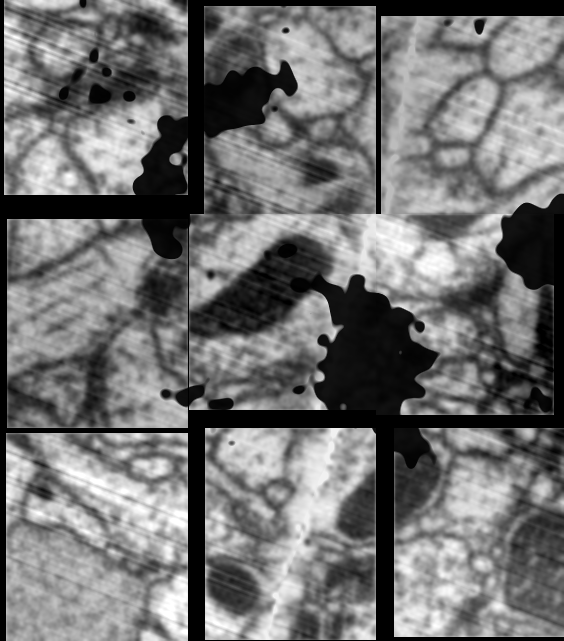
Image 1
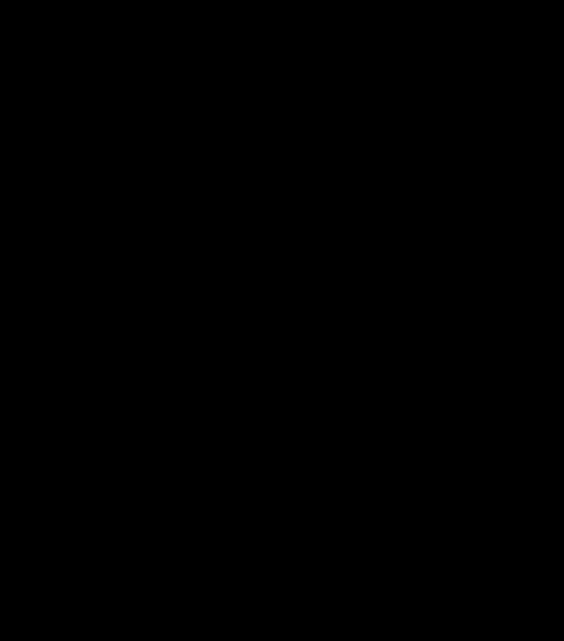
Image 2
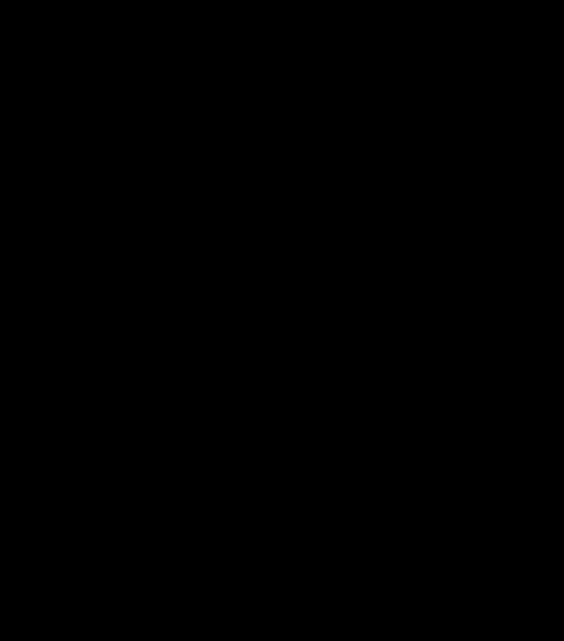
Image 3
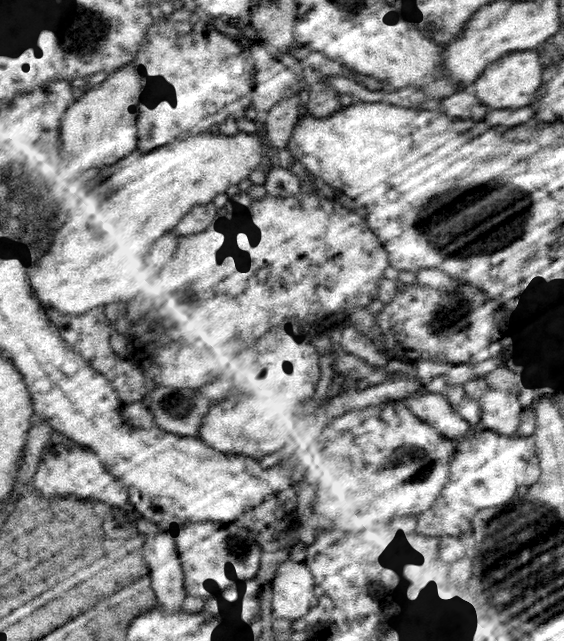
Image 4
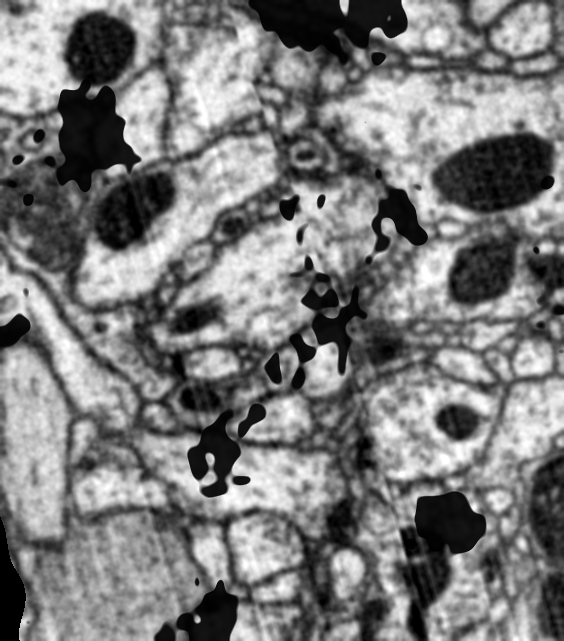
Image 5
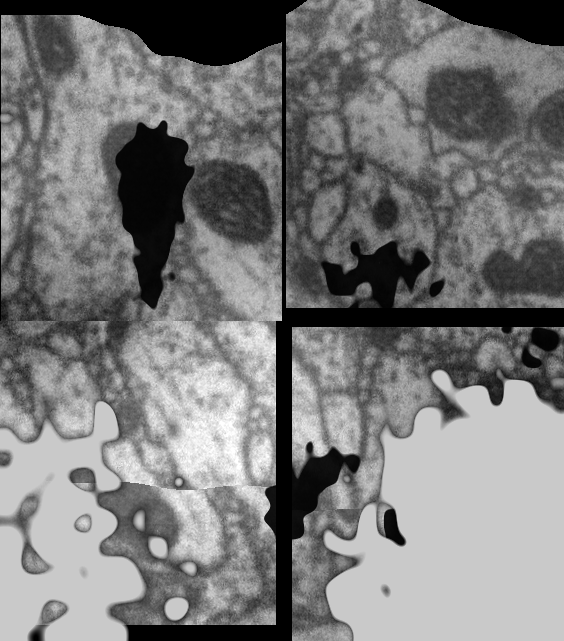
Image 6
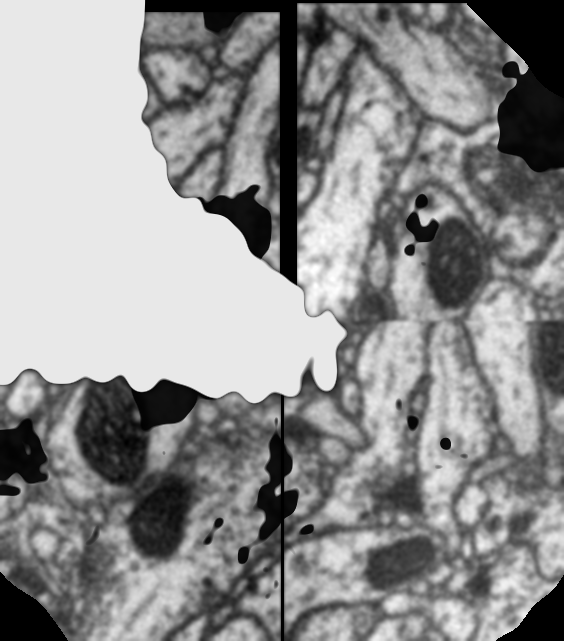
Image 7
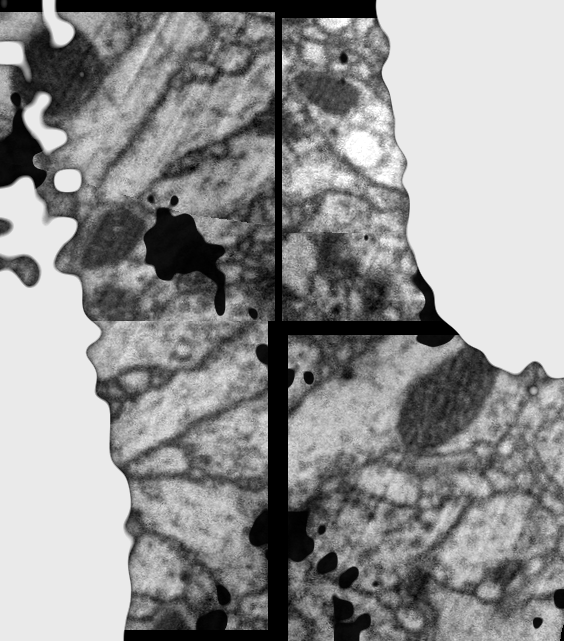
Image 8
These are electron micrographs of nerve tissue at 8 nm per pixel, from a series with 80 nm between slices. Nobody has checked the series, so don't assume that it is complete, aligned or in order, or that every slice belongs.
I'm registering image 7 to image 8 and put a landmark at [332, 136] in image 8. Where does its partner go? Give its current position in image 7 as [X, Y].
[357, 540]

